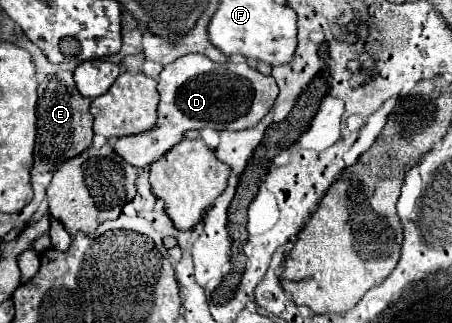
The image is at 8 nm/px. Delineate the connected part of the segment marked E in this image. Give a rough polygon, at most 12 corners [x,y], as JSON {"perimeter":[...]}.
{"perimeter":[[39,86],[37,172],[91,146],[89,98]]}

